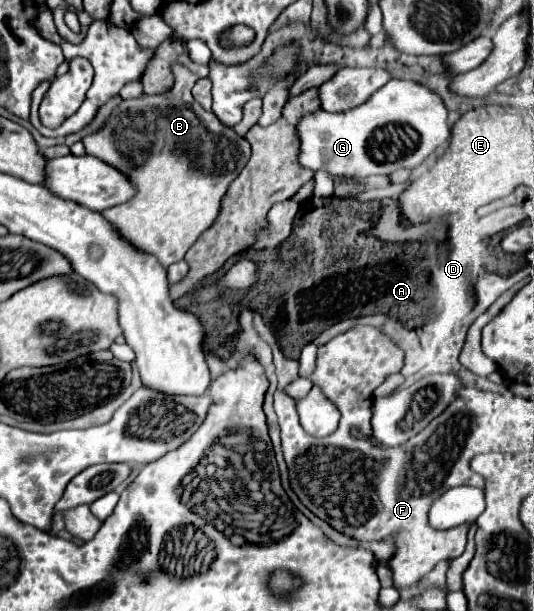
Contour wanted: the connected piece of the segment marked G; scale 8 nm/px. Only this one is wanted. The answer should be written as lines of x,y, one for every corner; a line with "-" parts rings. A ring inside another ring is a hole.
390,80
354,110
340,114
318,110
302,116
296,124
300,142
298,162
312,172
324,170
348,178
390,176
398,168
412,172
448,142
450,126
446,116
448,112
442,100
426,86
410,80
-
412,130
418,136
412,136

